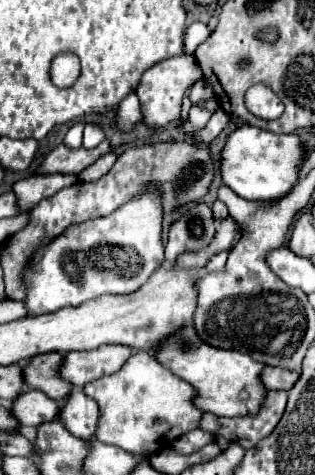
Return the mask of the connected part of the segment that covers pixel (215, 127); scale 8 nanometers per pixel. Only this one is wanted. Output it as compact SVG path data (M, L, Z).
M219 108L206 126L194 134L194 141L201 144L212 142L230 122L230 115Z

